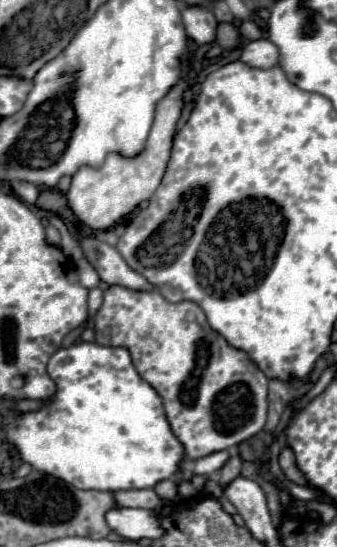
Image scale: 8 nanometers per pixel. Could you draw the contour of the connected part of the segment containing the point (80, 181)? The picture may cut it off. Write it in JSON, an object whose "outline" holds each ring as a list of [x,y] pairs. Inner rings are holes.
{"outline":[[[181,78],[175,84],[175,88],[157,104],[157,114],[155,114],[149,140],[145,144],[145,150],[139,156],[123,158],[119,154],[109,154],[101,168],[95,170],[95,168],[83,166],[77,170],[77,174],[73,174],[71,188],[67,192],[67,204],[85,226],[89,226],[91,230],[113,228],[121,218],[131,214],[143,200],[149,200],[153,196],[169,162],[173,132],[181,116],[181,94],[185,88],[187,88],[187,82],[185,78]]]}

